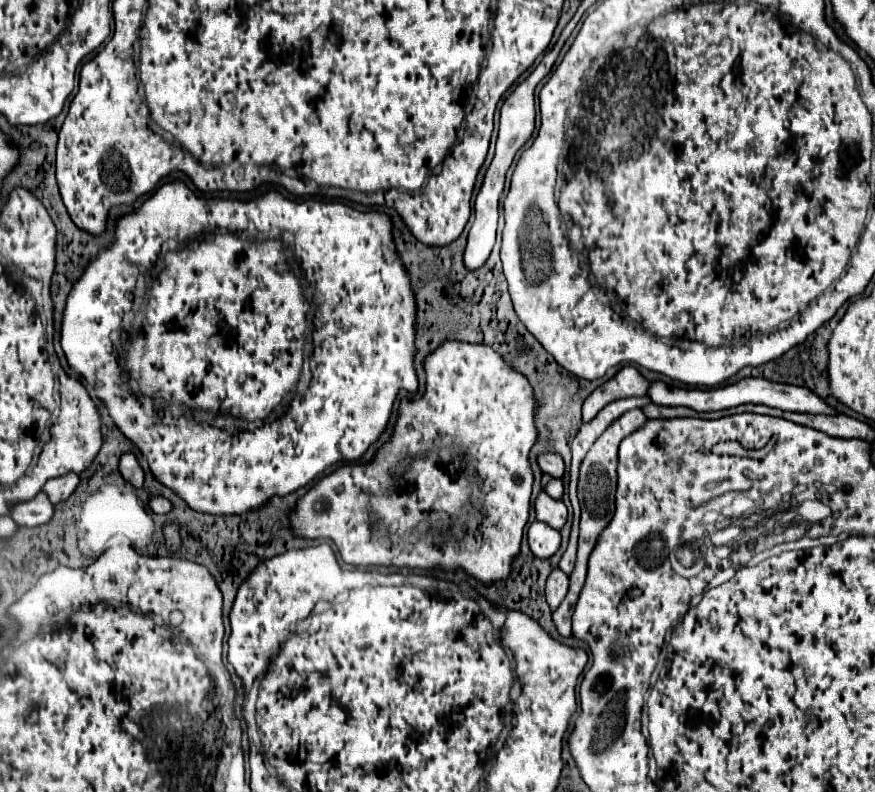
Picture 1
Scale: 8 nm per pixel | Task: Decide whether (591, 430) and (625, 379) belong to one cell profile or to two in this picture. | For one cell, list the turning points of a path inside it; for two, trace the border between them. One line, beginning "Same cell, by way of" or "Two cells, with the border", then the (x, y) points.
Two cells, with the border (583, 422), (589, 422), (592, 418), (596, 417), (596, 414), (600, 413), (600, 410), (604, 409), (604, 406), (611, 405), (616, 400), (647, 395)

